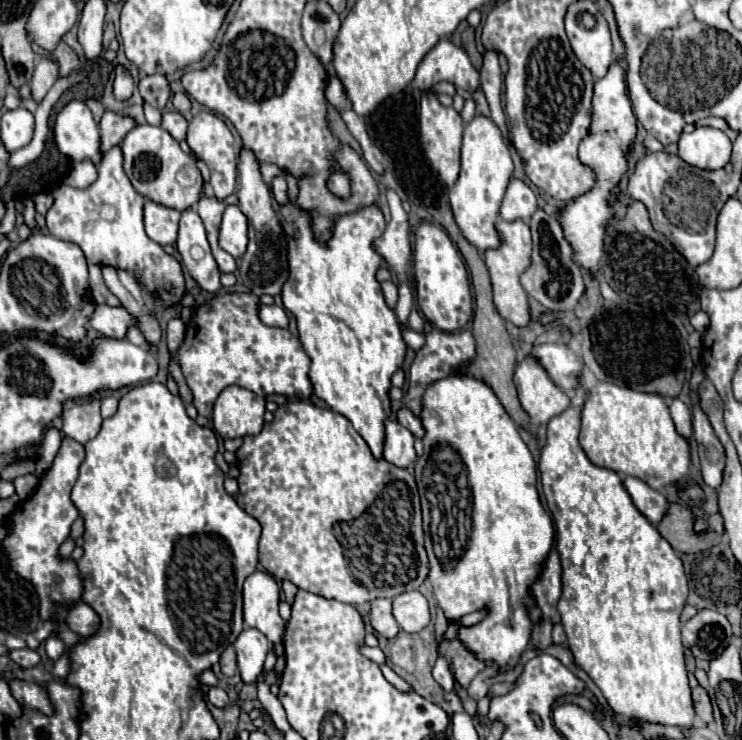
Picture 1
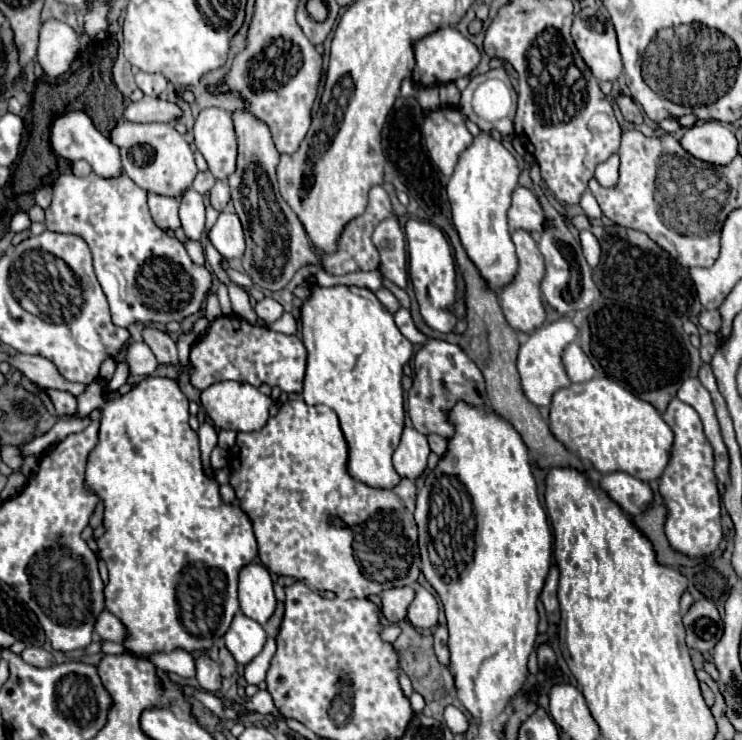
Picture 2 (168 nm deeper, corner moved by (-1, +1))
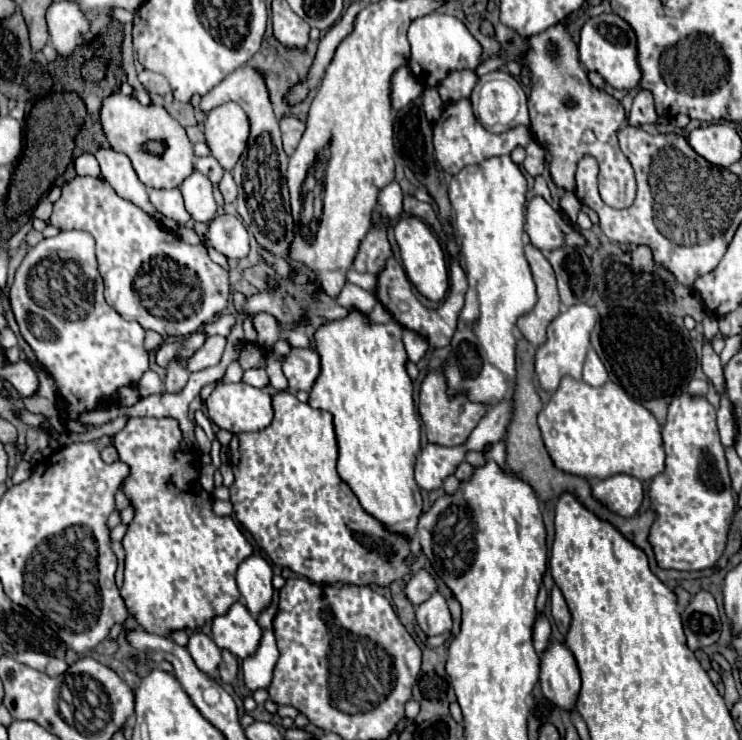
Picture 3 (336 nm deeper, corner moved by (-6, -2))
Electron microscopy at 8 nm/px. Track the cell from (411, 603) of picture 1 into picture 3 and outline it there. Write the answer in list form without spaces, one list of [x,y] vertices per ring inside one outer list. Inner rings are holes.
[[[436,591],[428,601],[416,607],[416,621],[426,635],[442,635],[450,631],[452,617],[446,599]]]

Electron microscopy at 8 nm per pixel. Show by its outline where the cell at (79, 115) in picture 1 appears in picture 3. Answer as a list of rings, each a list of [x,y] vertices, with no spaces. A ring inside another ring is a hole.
[[[98,149],[96,159],[98,159],[100,167],[102,167],[102,177],[112,185],[112,189],[120,197],[132,201],[142,211],[156,217],[158,211],[148,201],[146,185],[140,183],[130,159],[124,153],[116,153],[114,149]]]

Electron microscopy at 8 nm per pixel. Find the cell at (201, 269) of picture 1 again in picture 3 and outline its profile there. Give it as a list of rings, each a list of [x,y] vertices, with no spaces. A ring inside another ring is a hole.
[[[194,169],[194,173],[180,185],[186,211],[200,223],[208,223],[216,215],[216,201],[212,197],[212,183],[206,175]]]

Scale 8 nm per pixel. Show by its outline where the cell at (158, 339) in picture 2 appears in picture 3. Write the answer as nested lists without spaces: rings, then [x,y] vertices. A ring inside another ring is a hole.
[[[172,361],[168,365],[168,375],[166,375],[166,381],[164,381],[164,387],[168,393],[180,393],[184,389],[188,381],[188,369],[184,365],[180,365],[178,361]]]

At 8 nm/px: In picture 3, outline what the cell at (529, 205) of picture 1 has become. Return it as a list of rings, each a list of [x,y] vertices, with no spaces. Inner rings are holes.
[[[534,197],[526,205],[526,233],[530,235],[532,245],[540,251],[552,251],[564,245],[584,247],[588,243],[584,235],[542,197]]]

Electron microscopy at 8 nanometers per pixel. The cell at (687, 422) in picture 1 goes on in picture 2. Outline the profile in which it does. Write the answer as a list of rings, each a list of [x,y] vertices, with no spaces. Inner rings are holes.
[[[673,398],[669,402],[663,420],[671,426],[675,434],[671,462],[659,478],[659,492],[669,510],[665,534],[673,550],[687,556],[707,556],[719,548],[723,538],[719,522],[721,496],[713,474],[713,450],[703,434],[699,414],[689,404],[683,404],[679,398]]]

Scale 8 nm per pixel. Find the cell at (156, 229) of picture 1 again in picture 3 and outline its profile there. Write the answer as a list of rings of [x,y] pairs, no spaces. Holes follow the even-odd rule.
[[[152,189],[150,191],[150,201],[162,215],[174,219],[176,223],[190,221],[188,211],[184,209],[180,189]]]

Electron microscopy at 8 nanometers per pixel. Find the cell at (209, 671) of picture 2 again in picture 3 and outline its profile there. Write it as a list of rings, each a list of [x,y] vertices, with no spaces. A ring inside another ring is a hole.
[[[192,631],[188,637],[186,645],[188,653],[192,655],[194,663],[204,671],[204,673],[214,673],[220,663],[220,649],[216,643],[202,631]]]

